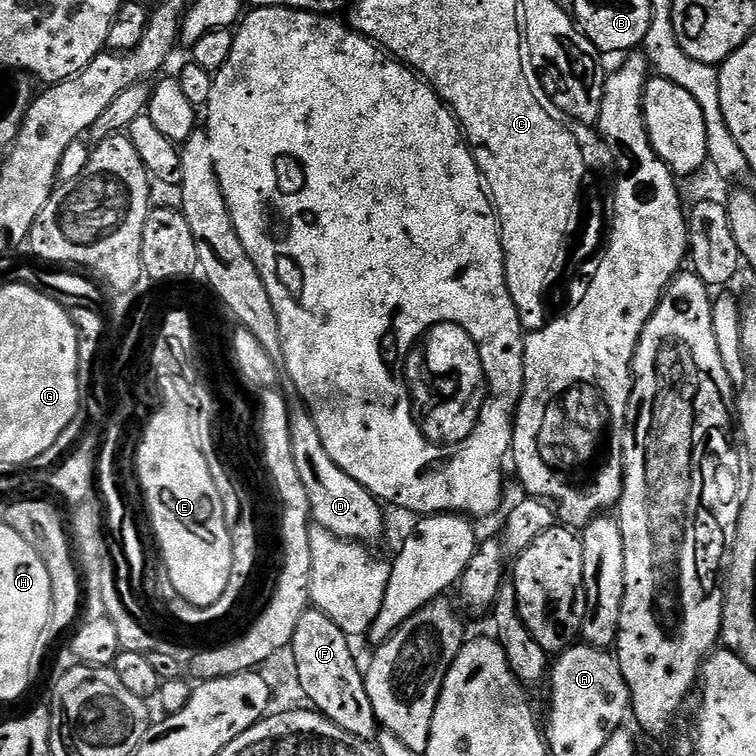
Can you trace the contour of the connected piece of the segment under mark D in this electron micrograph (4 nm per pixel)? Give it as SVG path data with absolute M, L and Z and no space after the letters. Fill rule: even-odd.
M289 395L287 401L294 463L306 488L306 494L309 495L311 519L319 527L343 540L355 540L365 546L371 545L371 540L378 539L384 532L385 509L381 501L366 491L357 480L350 478L350 474L346 474L346 470L342 470L338 462L334 462L334 458L326 454L316 419L302 403L299 395Z

